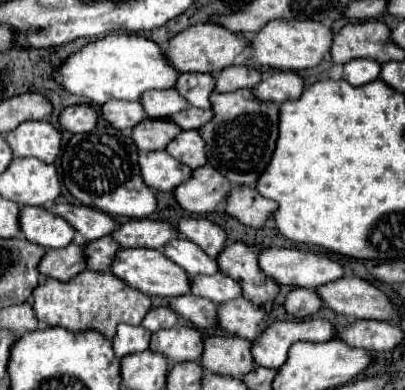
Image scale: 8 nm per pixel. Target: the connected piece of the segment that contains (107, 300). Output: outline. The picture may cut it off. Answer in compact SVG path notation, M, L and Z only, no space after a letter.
M84 270L78 276L70 278L68 282L60 282L56 278L42 280L32 294L32 306L36 318L48 326L62 326L72 332L98 330L108 340L112 340L116 334L116 326L120 322L138 326L150 310L152 302L148 294L142 294L140 290L130 290L126 282L114 278L114 274L110 272Z

